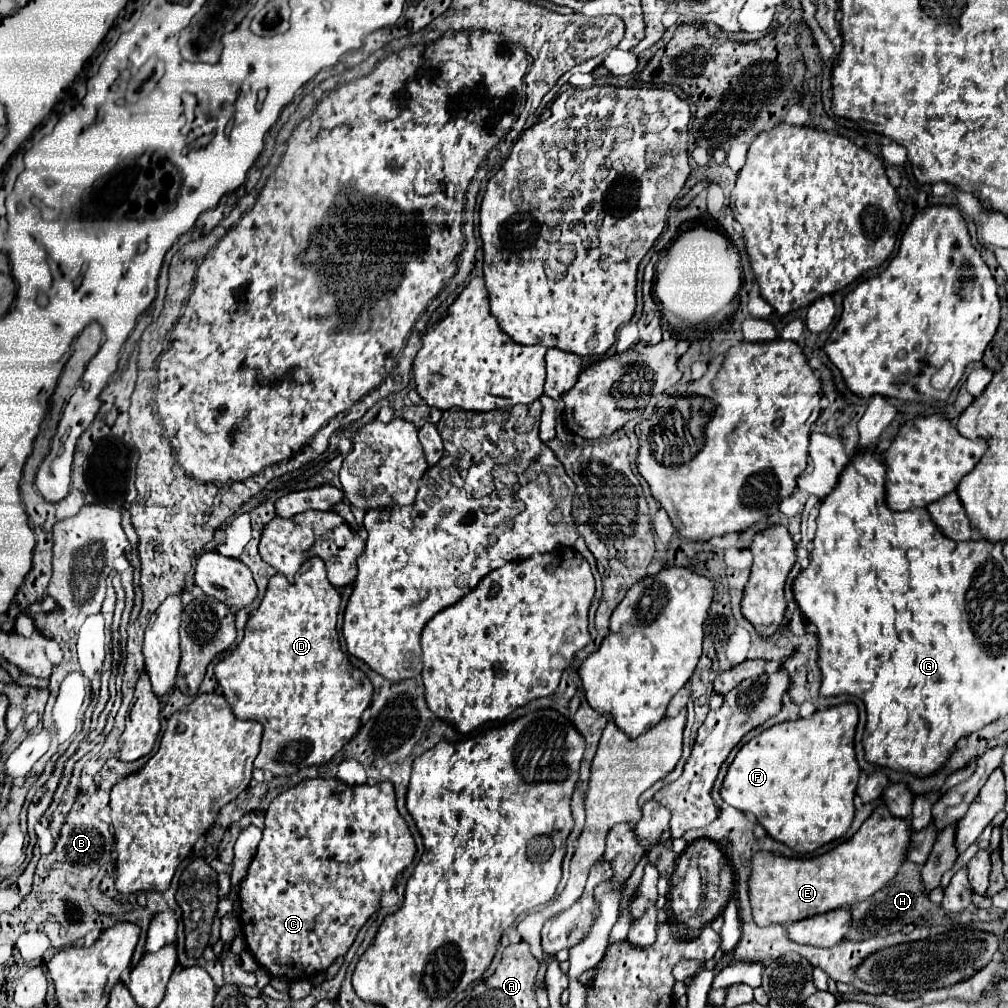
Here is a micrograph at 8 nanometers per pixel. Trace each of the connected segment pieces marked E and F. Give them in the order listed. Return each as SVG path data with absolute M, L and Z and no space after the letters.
M879 805L861 829L835 849L809 859L791 859L759 851L753 855L749 897L757 925L793 923L839 907L865 901L895 879L911 845L909 817L893 817L887 805Z
M843 703L839 707L815 711L809 719L783 721L773 725L771 729L765 729L761 735L749 739L729 765L727 777L721 787L721 797L731 807L743 813L753 813L765 827L769 837L785 843L797 853L813 853L825 843L839 839L851 827L855 815L853 799L861 773L855 755L857 723L857 705Z

